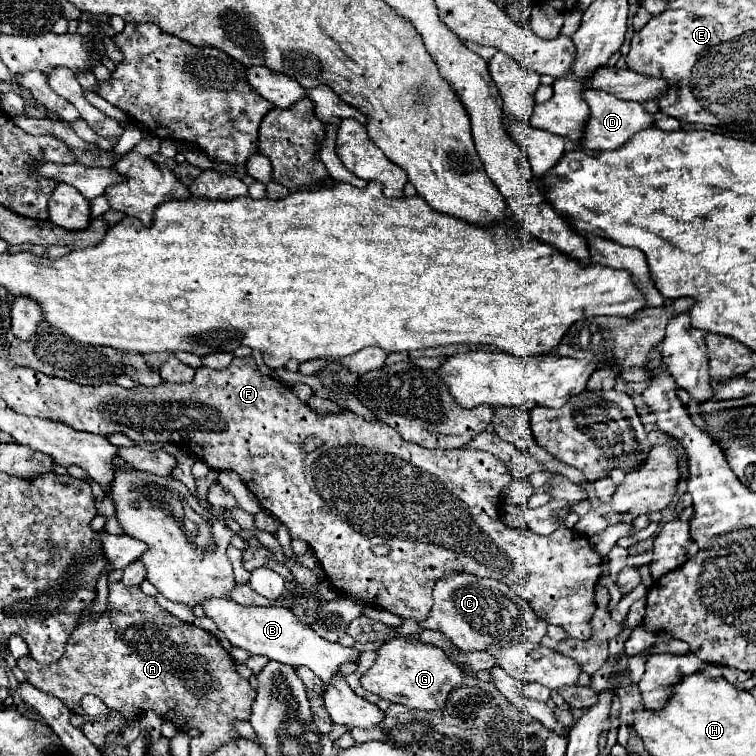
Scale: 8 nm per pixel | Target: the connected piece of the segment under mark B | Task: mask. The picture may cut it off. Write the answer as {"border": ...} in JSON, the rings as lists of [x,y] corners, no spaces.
{"border":[[[206,598],[200,602],[200,606],[204,614],[216,622],[218,630],[224,632],[224,636],[232,642],[232,646],[246,648],[250,654],[262,654],[282,664],[306,666],[314,674],[318,674],[318,678],[322,678],[324,682],[330,682],[332,674],[338,672],[340,664],[350,660],[356,662],[360,656],[354,648],[344,648],[336,642],[328,642],[320,638],[314,630],[300,624],[296,616],[290,614],[288,608],[282,608],[282,606],[268,606],[268,608],[242,606],[228,598]]]}

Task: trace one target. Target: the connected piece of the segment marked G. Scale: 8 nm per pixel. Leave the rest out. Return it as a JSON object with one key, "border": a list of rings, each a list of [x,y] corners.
{"border":[[[394,638],[390,642],[384,642],[376,650],[374,666],[360,678],[364,690],[378,694],[384,700],[426,712],[442,710],[446,706],[448,694],[458,688],[462,680],[462,670],[458,666],[452,666],[452,662],[444,658],[444,652],[438,646],[422,644],[410,638]]]}

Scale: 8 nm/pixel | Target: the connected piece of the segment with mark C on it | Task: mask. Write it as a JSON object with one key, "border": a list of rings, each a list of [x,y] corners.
{"border":[[[444,574],[434,586],[434,606],[430,616],[418,622],[420,628],[438,630],[460,650],[486,650],[504,642],[540,642],[546,634],[546,622],[506,584],[474,574]]]}

